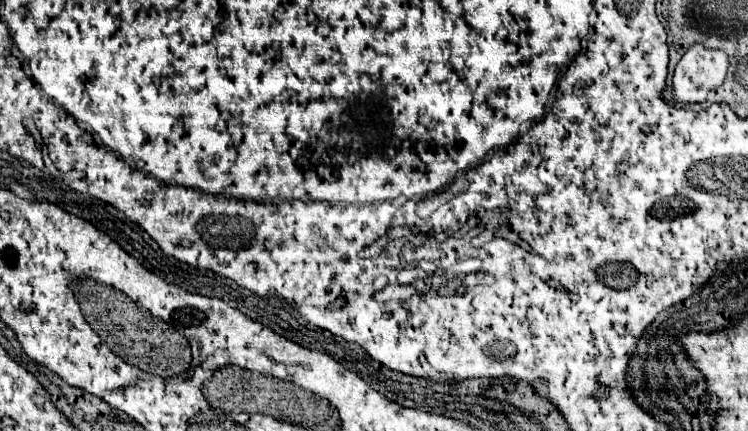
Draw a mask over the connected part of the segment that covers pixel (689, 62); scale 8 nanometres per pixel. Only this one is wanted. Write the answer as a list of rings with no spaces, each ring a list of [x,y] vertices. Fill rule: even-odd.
[[[692,46],[678,62],[672,78],[672,96],[676,102],[704,102],[708,92],[724,82],[728,56],[722,50],[706,50]]]

